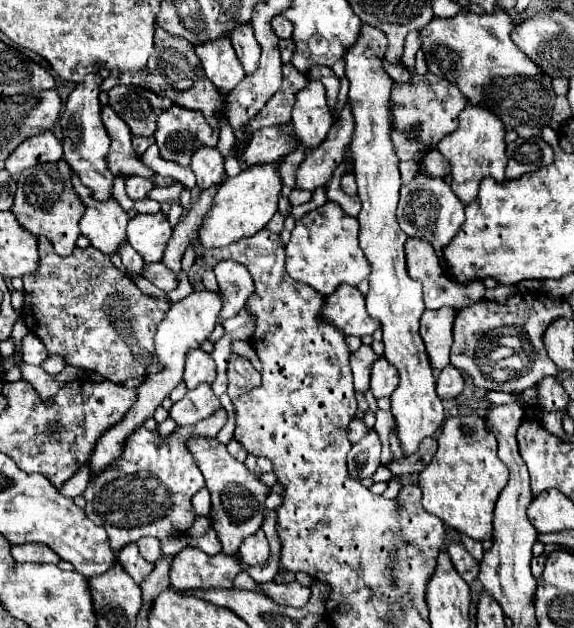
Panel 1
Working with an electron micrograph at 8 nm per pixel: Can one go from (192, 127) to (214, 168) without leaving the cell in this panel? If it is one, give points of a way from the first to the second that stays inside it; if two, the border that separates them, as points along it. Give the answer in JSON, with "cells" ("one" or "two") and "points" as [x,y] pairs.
{"cells":"two","points":[[189,167],[191,157],[193,157],[194,152],[198,150],[200,146],[206,145],[216,147]]}

